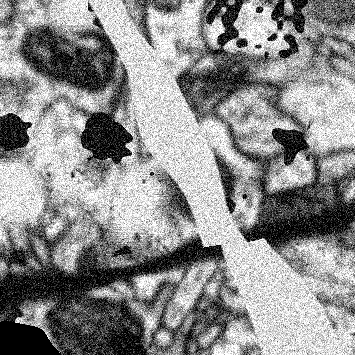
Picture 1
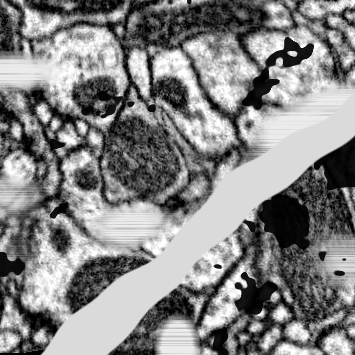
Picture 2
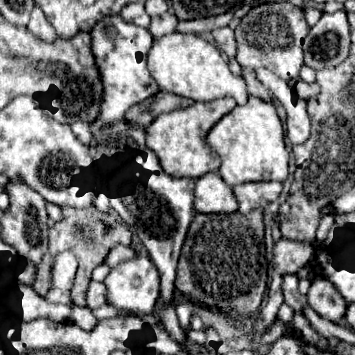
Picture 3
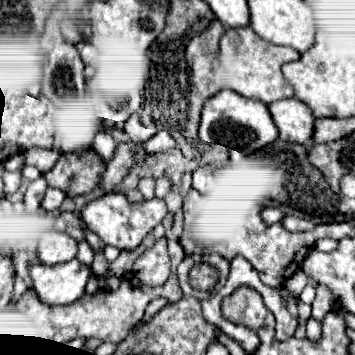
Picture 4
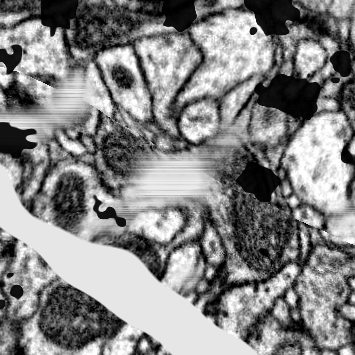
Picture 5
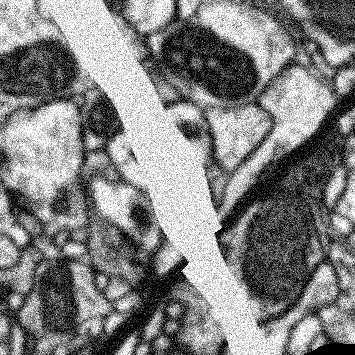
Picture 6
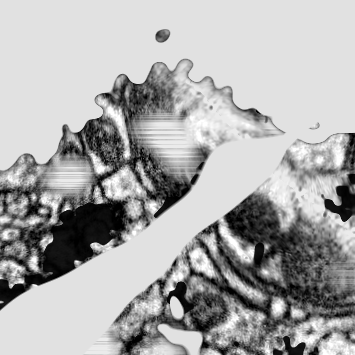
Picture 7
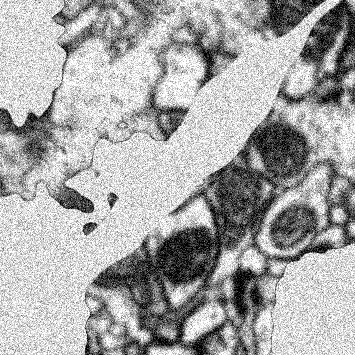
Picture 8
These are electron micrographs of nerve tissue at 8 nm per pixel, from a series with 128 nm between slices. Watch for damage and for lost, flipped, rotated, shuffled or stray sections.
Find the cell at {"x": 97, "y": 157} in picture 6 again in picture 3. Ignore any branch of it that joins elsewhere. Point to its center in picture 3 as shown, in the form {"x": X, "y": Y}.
{"x": 90, "y": 235}

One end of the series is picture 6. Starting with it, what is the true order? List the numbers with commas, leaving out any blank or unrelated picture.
6, 5, 2, 1, 3, 8, 7, 4

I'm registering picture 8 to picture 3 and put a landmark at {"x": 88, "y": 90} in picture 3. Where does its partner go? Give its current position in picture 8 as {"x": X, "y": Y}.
{"x": 276, "y": 147}

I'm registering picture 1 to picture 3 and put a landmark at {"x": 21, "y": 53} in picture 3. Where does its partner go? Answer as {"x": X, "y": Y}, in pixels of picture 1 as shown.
{"x": 57, "y": 42}

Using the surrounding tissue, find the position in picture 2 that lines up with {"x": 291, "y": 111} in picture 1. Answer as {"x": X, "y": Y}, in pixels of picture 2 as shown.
{"x": 260, "y": 59}

